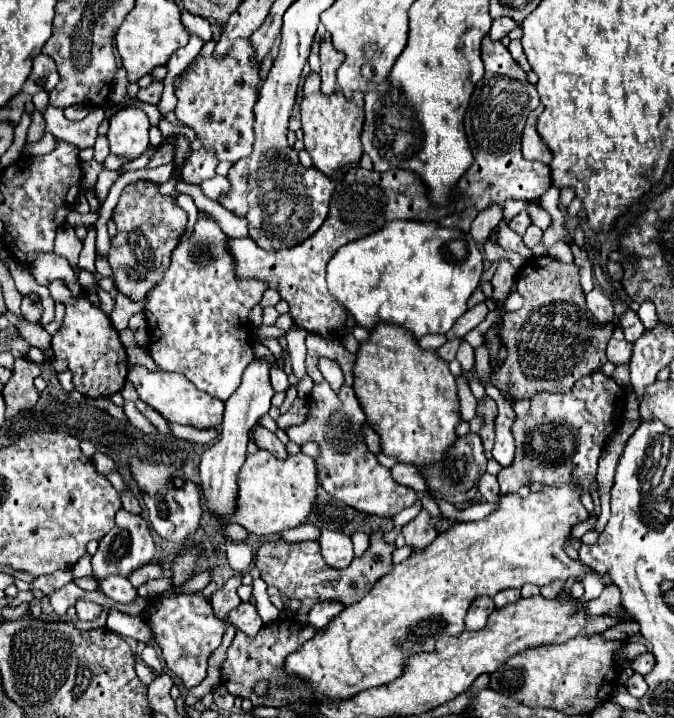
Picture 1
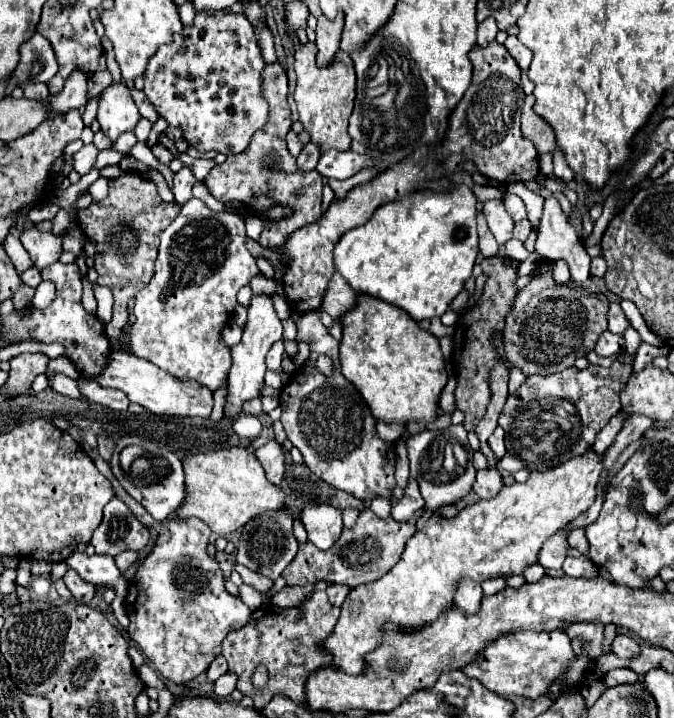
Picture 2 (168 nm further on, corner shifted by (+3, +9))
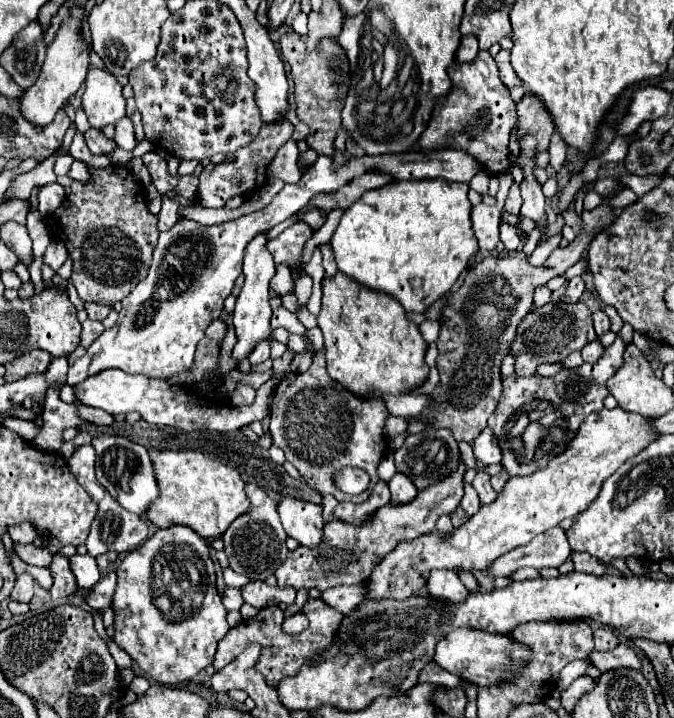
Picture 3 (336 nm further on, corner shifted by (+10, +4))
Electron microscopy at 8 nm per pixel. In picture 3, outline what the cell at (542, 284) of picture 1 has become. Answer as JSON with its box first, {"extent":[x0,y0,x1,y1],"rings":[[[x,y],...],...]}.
{"extent":[510,302,596,378],"rings":[[[550,302],[544,306],[534,306],[518,326],[518,334],[510,346],[510,354],[516,358],[516,374],[522,378],[534,376],[540,364],[562,362],[568,354],[582,350],[596,336],[592,326],[592,312],[584,302]]]}

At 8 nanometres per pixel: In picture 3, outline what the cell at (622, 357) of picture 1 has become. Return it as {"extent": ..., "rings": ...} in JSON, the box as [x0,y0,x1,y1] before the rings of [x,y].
{"extent":[580,340,604,364],"rings":[[[594,340],[594,342],[590,342],[588,346],[584,346],[580,352],[582,352],[582,358],[584,358],[584,362],[590,362],[590,364],[594,364],[594,362],[598,362],[600,358],[602,358],[602,354],[604,354],[604,346],[602,346],[602,342],[600,340]]]}

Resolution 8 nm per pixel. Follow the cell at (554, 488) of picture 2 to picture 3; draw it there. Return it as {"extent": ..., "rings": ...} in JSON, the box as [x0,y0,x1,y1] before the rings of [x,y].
{"extent":[364,408,656,602],"rings":[[[614,408],[614,410],[602,410],[600,414],[592,414],[588,416],[576,438],[570,442],[568,450],[562,452],[558,458],[550,460],[546,468],[530,474],[530,476],[512,476],[504,490],[498,494],[496,502],[492,502],[490,506],[480,506],[480,510],[470,516],[462,526],[454,528],[448,536],[440,536],[440,534],[424,534],[418,536],[410,542],[400,542],[378,566],[374,566],[370,578],[366,580],[366,596],[364,602],[374,602],[374,600],[384,600],[384,598],[394,598],[394,600],[406,600],[412,596],[426,596],[430,594],[426,590],[426,574],[430,574],[430,570],[478,570],[478,572],[486,572],[492,562],[496,558],[500,558],[502,554],[528,544],[534,536],[546,532],[548,528],[558,526],[564,518],[574,518],[576,514],[580,514],[582,510],[586,510],[586,506],[590,506],[590,502],[598,496],[602,482],[606,478],[610,478],[628,458],[636,456],[640,450],[644,450],[652,440],[656,438],[656,434],[650,430],[646,418],[638,416],[638,414],[630,414],[624,412],[622,408]]]}

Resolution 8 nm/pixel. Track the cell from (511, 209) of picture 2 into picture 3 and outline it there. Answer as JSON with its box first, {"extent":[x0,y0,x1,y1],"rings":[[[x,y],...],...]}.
{"extent":[506,184,522,214],"rings":[[[512,184],[510,192],[508,192],[508,198],[506,198],[506,212],[510,214],[518,214],[520,212],[520,206],[522,206],[522,198],[520,198],[520,188],[518,184]]]}

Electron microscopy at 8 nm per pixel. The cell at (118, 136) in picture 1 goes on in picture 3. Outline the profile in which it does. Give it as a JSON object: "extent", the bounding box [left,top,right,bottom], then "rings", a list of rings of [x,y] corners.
{"extent":[82,70,126,130],"rings":[[[88,70],[86,92],[82,96],[82,108],[92,128],[102,130],[108,124],[116,124],[126,116],[122,86],[110,72]]]}

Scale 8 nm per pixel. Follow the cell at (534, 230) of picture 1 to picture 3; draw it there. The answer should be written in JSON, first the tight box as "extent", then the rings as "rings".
{"extent":[500,222,520,252],"rings":[[[502,222],[500,224],[500,240],[504,242],[508,252],[514,252],[518,248],[518,244],[520,244],[520,238],[516,234],[516,226],[512,226],[508,222]]]}

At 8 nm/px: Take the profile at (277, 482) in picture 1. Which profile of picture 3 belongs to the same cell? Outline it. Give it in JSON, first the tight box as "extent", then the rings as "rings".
{"extent":[148,450,250,540],"rings":[[[150,450],[150,458],[156,468],[160,498],[148,510],[148,518],[158,528],[182,524],[198,532],[204,540],[220,538],[234,522],[234,518],[242,516],[250,508],[250,500],[246,498],[246,484],[236,468],[226,466],[218,460],[210,460],[198,450],[184,452]]]}

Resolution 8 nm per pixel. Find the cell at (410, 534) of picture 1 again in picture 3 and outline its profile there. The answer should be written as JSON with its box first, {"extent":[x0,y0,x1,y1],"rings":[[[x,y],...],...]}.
{"extent":[388,472,418,506],"rings":[[[400,472],[394,474],[394,478],[388,482],[388,486],[390,486],[390,494],[392,494],[390,496],[392,506],[402,506],[406,502],[412,502],[416,498],[416,494],[418,494],[416,486]]]}

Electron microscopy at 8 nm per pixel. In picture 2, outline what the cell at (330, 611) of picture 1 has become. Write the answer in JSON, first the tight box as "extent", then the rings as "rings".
{"extent":[327,585,349,607],"rings":[[[329,585],[329,587],[327,587],[329,601],[331,601],[333,605],[337,605],[337,607],[345,601],[347,593],[349,593],[349,587],[347,587],[347,585]]]}

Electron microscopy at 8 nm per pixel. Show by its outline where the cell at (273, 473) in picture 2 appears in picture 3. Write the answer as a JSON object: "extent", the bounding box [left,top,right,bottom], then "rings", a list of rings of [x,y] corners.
{"extent":[224,484,288,580],"rings":[[[248,484],[246,494],[252,502],[250,510],[242,514],[242,518],[236,518],[234,524],[224,532],[224,552],[228,556],[230,568],[238,574],[244,574],[252,580],[266,580],[268,576],[286,562],[288,548],[286,548],[286,532],[282,530],[282,522],[278,518],[278,506],[276,502],[266,494],[264,488],[258,484]]]}

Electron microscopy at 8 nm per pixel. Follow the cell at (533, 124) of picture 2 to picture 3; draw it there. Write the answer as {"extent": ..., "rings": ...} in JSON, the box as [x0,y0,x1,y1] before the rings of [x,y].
{"extent":[516,92,554,154],"rings":[[[526,92],[524,98],[516,104],[516,110],[518,110],[518,138],[522,134],[530,134],[538,142],[538,154],[546,152],[550,136],[554,134],[554,122],[546,112],[544,104],[532,92]]]}

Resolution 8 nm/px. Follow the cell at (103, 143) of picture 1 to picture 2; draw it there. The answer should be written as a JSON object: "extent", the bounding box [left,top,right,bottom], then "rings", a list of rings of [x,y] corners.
{"extent":[73,145,97,176],"rings":[[[83,145],[75,155],[73,155],[73,168],[81,176],[91,171],[91,167],[95,165],[95,157],[97,157],[97,149],[95,145]]]}

